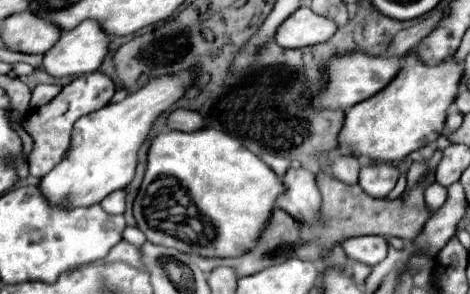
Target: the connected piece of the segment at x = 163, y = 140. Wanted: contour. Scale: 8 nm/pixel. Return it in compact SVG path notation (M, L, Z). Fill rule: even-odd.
M210 126L192 133L166 131L154 137L142 191L160 175L176 177L200 213L216 227L216 239L200 247L200 255L204 257L236 257L252 249L256 237L264 233L268 217L272 217L276 197L284 193L282 179L252 151L244 149L240 139Z

